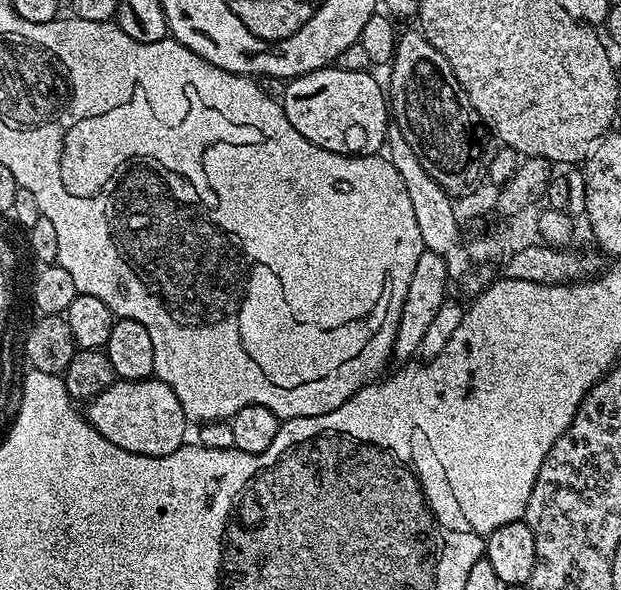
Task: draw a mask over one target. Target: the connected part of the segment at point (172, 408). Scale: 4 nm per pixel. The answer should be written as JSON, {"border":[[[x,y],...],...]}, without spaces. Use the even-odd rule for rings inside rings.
{"border":[[[156,377],[147,379],[122,379],[110,385],[106,391],[88,400],[87,423],[107,441],[119,449],[127,449],[132,455],[170,455],[186,442],[187,418],[179,398]]]}

